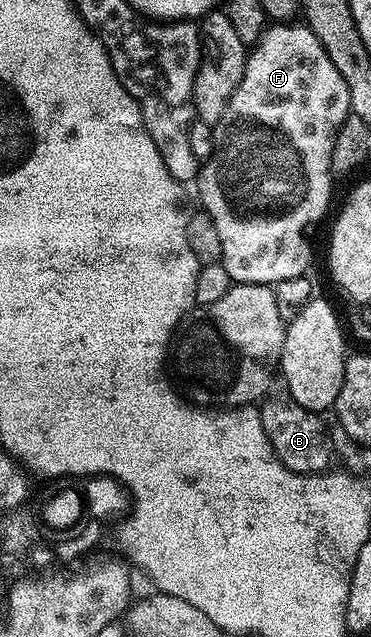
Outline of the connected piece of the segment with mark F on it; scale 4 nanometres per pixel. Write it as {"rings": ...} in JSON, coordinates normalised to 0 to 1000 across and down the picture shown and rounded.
{"rings":[[[741,33],[712,49],[698,66],[674,75],[660,115],[650,121],[650,133],[639,133],[639,146],[617,159],[606,177],[590,193],[577,195],[580,232],[574,246],[563,246],[536,264],[536,312],[544,330],[563,333],[574,341],[574,353],[585,353],[585,366],[596,372],[598,416],[606,429],[617,429],[625,446],[639,444],[714,444],[739,447],[757,441],[779,441],[779,435],[827,432],[827,418],[838,413],[838,381],[827,377],[827,361],[868,341],[892,319],[892,242],[903,232],[903,217],[919,196],[946,179],[941,140],[930,140],[930,127],[919,127],[919,115],[887,96],[887,83],[865,77],[865,64],[844,58],[838,44],[809,39],[795,33]]]}

